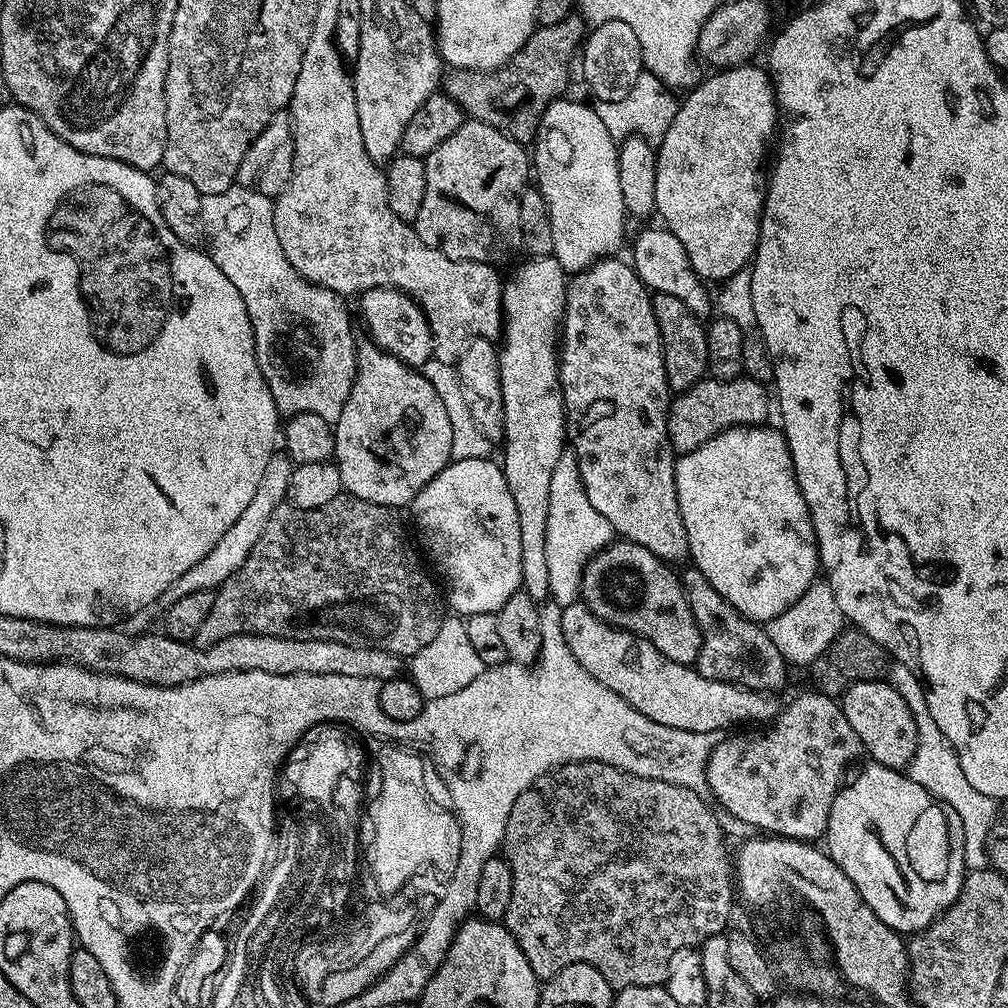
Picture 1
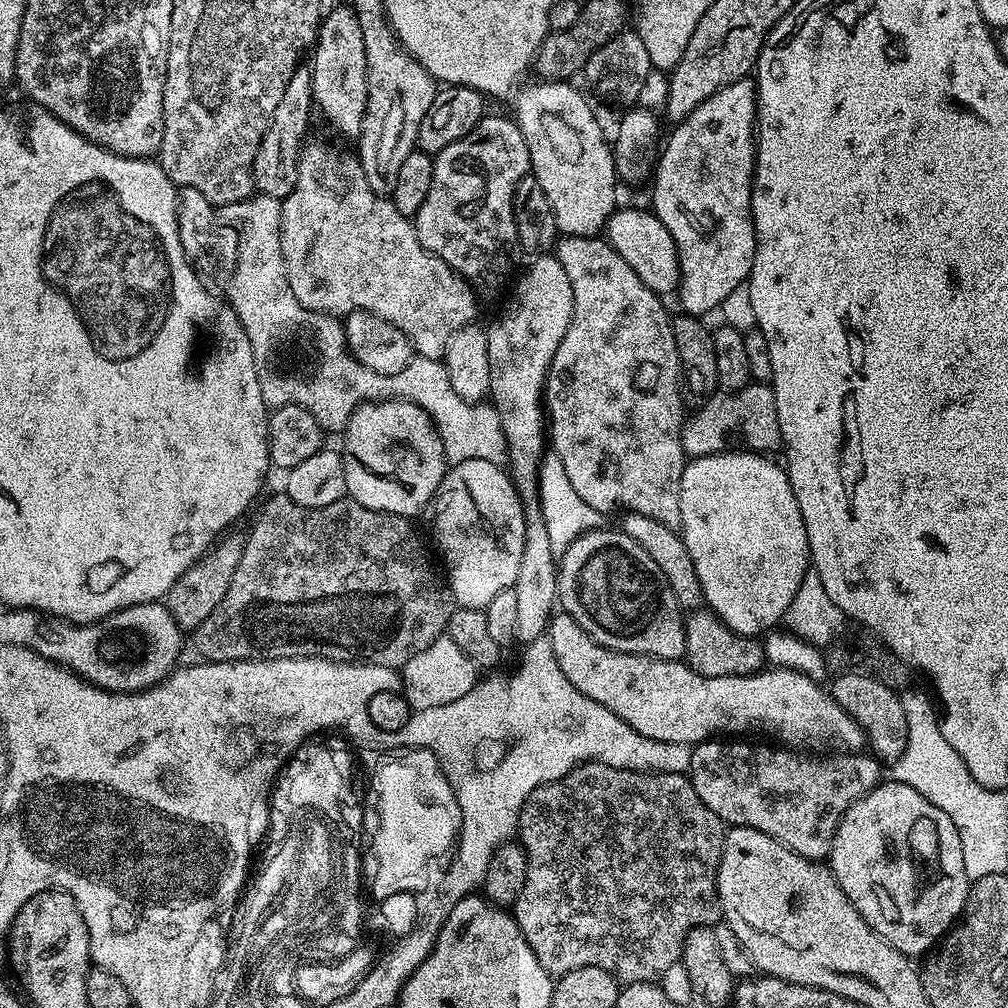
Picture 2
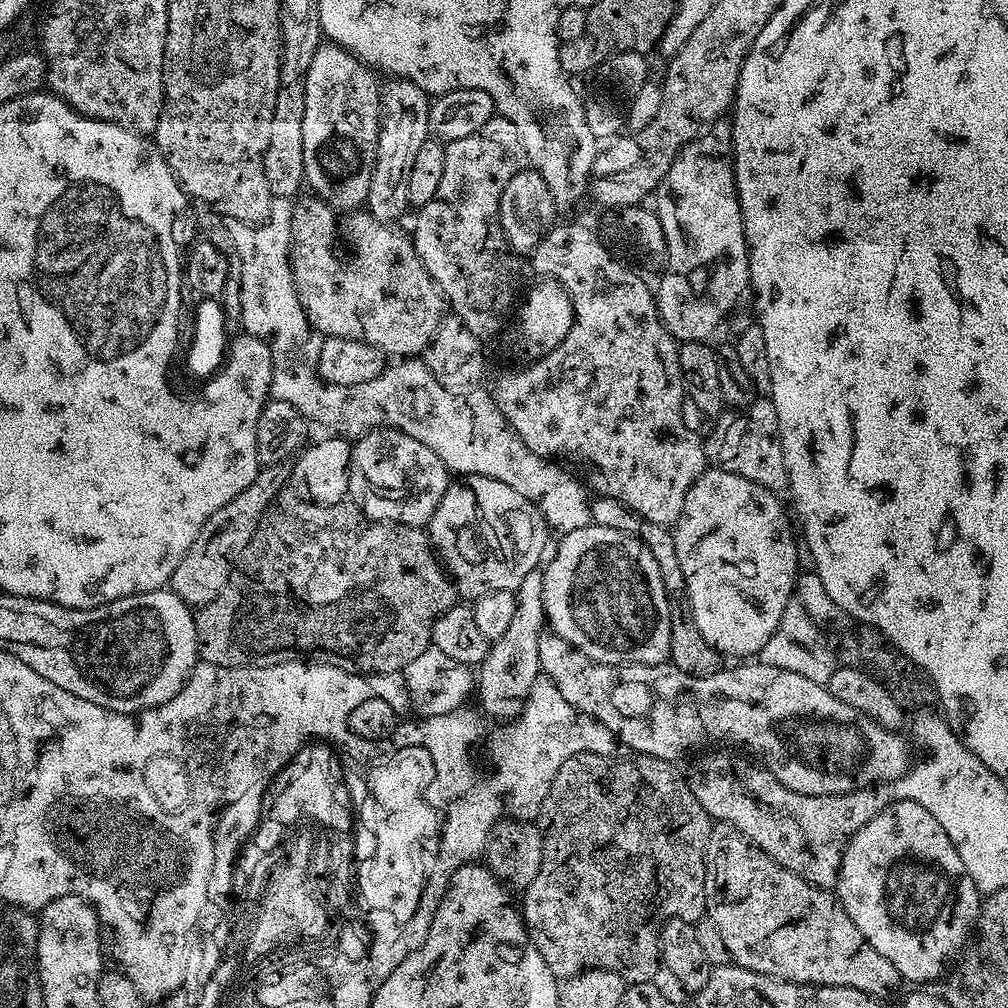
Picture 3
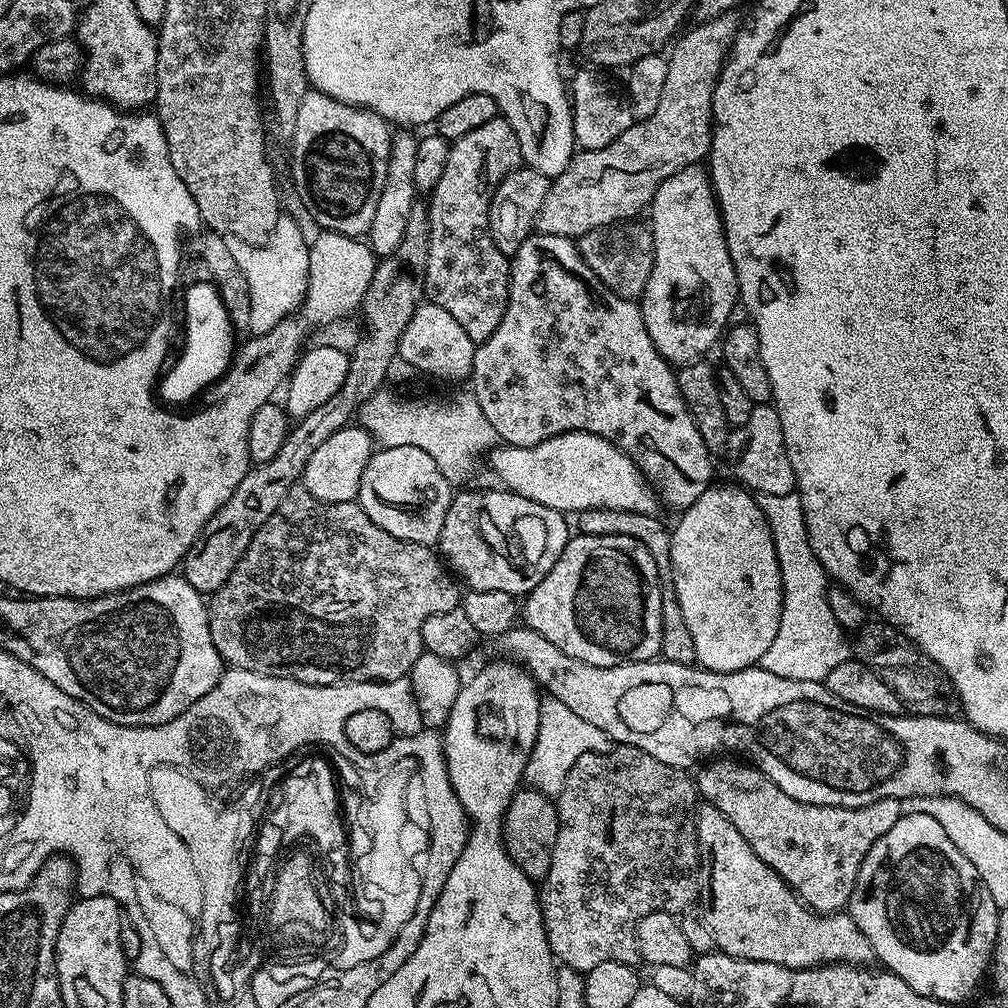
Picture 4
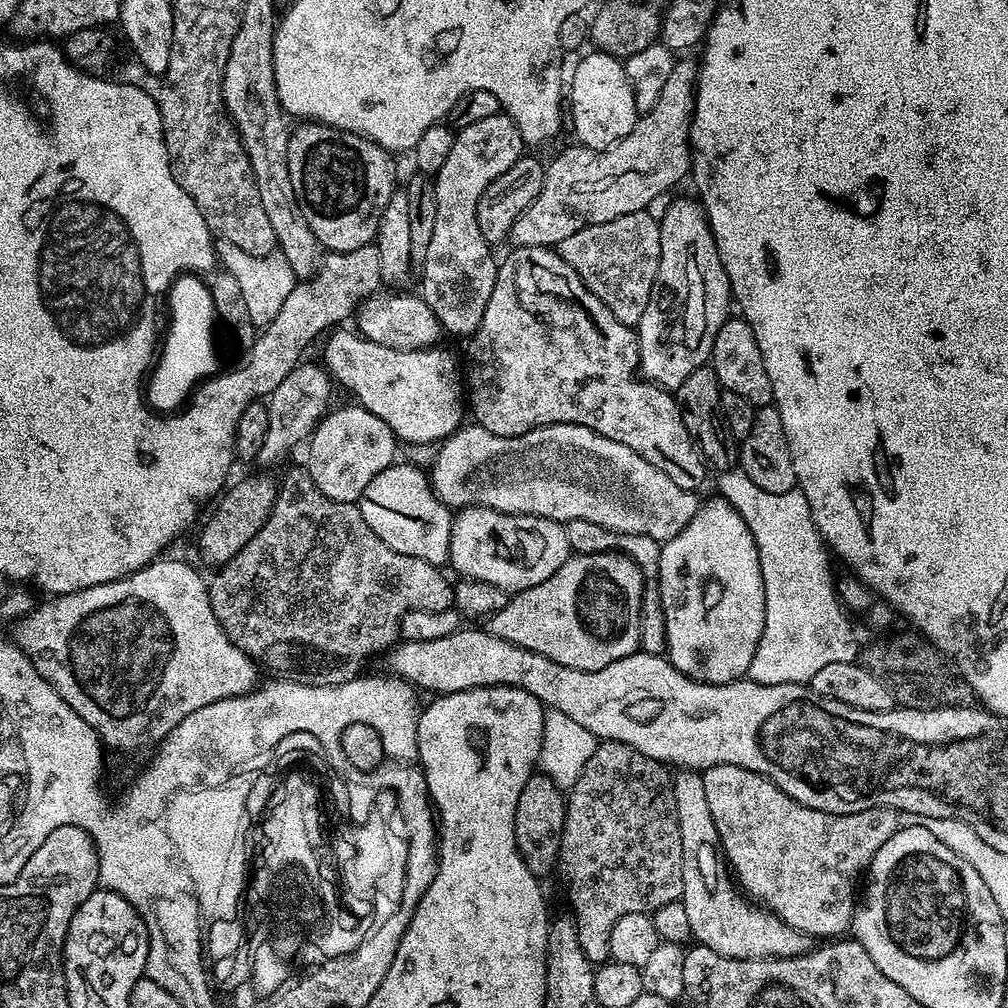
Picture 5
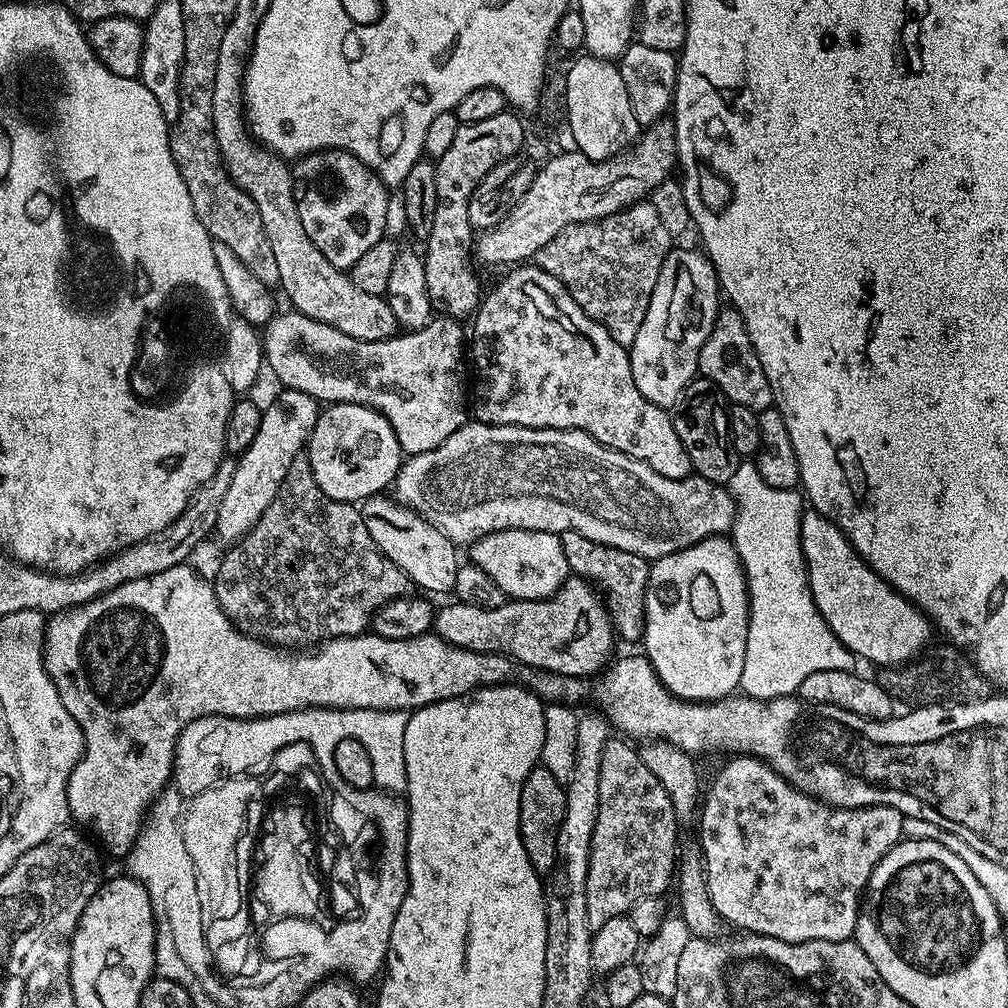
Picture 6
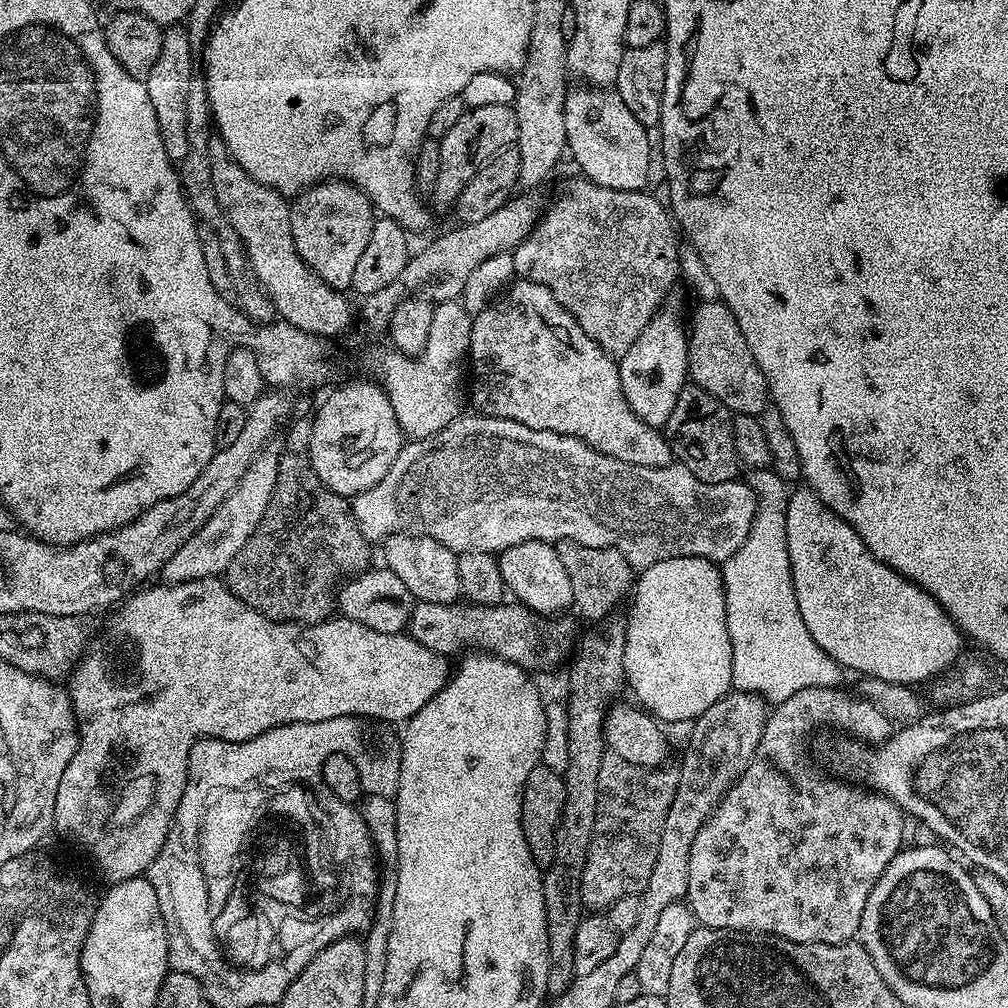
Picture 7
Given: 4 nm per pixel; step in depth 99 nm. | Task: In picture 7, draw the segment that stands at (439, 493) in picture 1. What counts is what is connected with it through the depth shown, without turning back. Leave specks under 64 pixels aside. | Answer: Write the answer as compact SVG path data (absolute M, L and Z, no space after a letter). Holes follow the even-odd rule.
M531 540L518 546L510 546L505 552L499 553L500 569L505 589L512 592L517 601L538 612L542 616L555 617L563 608L572 608L572 591L570 578L566 574L566 566L562 566L562 558L558 558L555 547L546 540Z

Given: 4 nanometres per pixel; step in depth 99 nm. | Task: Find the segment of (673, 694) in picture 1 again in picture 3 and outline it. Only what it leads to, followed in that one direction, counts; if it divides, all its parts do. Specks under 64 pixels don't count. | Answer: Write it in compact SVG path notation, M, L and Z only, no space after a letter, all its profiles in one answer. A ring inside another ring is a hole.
M555 634L541 635L538 642L538 658L540 659L540 671L547 679L558 686L562 698L570 702L579 712L585 712L587 716L595 718L606 730L613 732L617 741L624 744L633 753L642 756L653 756L673 762L679 761L679 756L684 756L687 752L692 752L695 748L700 748L703 744L712 744L708 746L732 746L728 744L737 744L740 748L749 748L752 752L772 752L772 764L770 771L782 786L794 790L798 794L806 795L846 795L848 792L854 792L859 788L873 787L875 784L892 783L893 780L900 780L908 773L910 759L908 760L909 741L903 740L899 731L884 729L876 721L872 721L866 714L860 713L854 707L839 701L835 694L831 692L828 686L818 682L810 682L810 678L802 678L802 674L793 674L791 670L778 670L778 666L766 666L759 662L740 662L737 668L721 667L720 671L710 674L709 676L691 676L682 670L673 668L671 663L663 664L600 664L597 660L591 660L586 654L582 654L570 642L566 642L561 636Z

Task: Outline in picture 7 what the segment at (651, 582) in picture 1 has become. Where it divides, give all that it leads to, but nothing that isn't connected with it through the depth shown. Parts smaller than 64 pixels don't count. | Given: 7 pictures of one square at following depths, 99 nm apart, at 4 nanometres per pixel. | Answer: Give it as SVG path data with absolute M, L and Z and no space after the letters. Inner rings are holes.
M421 600L412 611L406 632L413 640L426 646L426 650L434 650L441 656L451 657L452 652L475 650L489 656L500 656L519 668L533 670L532 668L552 668L564 659L569 659L578 639L578 631L570 621L560 619L564 618L549 618L532 612L519 602L482 606L460 602L439 604Z

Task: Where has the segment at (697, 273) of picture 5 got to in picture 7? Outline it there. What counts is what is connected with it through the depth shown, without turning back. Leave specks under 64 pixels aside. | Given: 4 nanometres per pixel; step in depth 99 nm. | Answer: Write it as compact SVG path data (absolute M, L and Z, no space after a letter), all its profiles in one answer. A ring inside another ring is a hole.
M667 308L657 312L646 326L646 330L642 330L638 342L634 342L634 346L630 346L630 350L626 350L626 354L619 357L618 360L622 394L626 398L630 410L634 410L634 414L638 414L638 418L642 418L642 422L646 422L651 428L658 429L663 429L667 425L670 414L674 410L674 402L678 402L678 394L684 389L684 385L689 379L688 328L685 321L684 324L680 321L680 316L674 309Z

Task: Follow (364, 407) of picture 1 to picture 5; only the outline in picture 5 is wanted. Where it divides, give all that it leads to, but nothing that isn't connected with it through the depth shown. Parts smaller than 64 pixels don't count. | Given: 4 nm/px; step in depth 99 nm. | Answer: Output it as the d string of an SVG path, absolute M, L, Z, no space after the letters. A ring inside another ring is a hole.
M393 462L382 474L374 474L370 486L360 495L358 507L366 526L398 554L410 554L430 564L444 566L449 563L450 534L452 533L453 509L436 497L432 491L430 476L415 463Z

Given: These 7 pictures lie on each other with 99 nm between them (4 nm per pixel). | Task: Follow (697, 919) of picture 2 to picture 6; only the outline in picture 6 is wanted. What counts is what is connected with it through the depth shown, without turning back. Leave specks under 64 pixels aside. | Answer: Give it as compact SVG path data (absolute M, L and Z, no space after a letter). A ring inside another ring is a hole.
M610 738L606 742L606 750L602 750L602 770L600 771L600 781L598 782L598 818L594 822L594 834L590 842L590 866L586 874L586 918L588 919L589 928L593 930L600 928L602 922L610 922L610 918L628 914L640 899L650 898L651 896L663 897L668 883L671 880L673 883L674 873L678 868L678 847L676 848L678 821L674 806L666 794L666 786L662 786L662 782L658 782L658 778L654 778L654 774L650 774L650 770L646 770L646 766L642 766L642 758L639 751L635 747L631 748L627 743L631 744L624 738Z

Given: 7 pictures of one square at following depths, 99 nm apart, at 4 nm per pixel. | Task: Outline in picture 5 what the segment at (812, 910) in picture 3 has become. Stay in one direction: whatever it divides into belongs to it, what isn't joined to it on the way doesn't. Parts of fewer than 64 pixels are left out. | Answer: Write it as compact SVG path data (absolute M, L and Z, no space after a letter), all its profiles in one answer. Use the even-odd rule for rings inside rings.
M696 770L677 771L672 776L672 789L674 806L678 810L678 830L682 834L682 901L692 931L691 939L699 947L735 960L801 956L809 951L810 937L794 930L738 891L729 865L718 851L718 837L714 818L710 818L710 805L706 803L703 775Z

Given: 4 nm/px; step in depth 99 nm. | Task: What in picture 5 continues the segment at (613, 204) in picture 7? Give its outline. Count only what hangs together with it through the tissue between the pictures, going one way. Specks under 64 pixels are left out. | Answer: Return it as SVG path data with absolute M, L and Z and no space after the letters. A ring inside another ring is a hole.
M651 211L622 214L610 222L586 226L570 238L562 238L558 245L560 257L582 278L582 282L618 318L618 322L629 326L639 325L642 314L646 314L646 302L650 302L650 290L654 290L654 278L658 274L658 262L662 254L659 219Z

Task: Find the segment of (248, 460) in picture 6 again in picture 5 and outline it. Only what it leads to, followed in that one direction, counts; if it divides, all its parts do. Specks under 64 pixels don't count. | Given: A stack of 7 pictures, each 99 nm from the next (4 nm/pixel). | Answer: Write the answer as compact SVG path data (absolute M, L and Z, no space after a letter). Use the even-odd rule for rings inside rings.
M301 362L296 365L282 382L267 397L268 413L270 414L270 426L266 430L266 439L262 442L259 463L276 464L291 448L296 448L305 443L316 431L321 420L329 411L328 395L334 389L333 381L319 363L307 364Z

